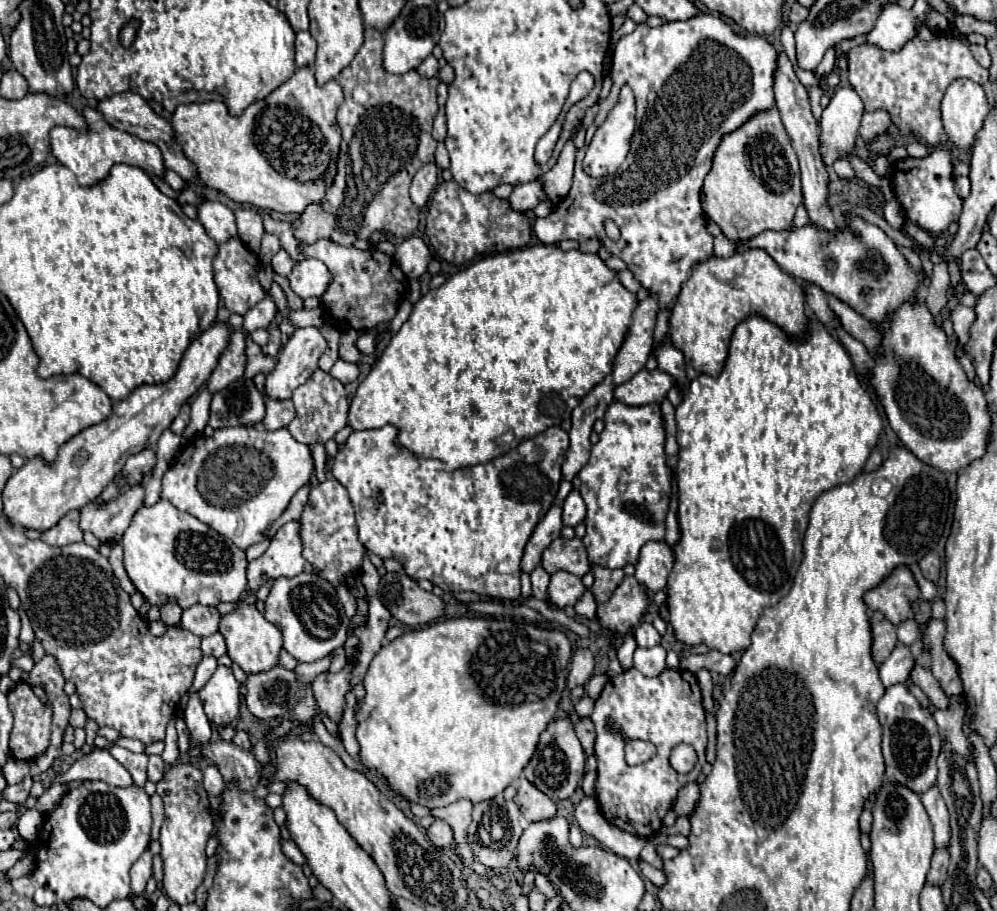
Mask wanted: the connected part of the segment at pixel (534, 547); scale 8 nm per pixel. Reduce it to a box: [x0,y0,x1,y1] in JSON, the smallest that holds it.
[521,505,563,573]

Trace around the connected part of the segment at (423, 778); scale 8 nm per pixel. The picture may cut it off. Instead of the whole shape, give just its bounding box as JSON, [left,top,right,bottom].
[355,617,571,809]

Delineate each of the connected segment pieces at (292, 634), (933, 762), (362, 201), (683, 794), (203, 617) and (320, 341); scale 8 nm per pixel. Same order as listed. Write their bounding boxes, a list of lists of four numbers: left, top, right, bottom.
[[265,573,351,663],[877,683,941,793],[295,27,439,245],[673,783,699,815],[179,603,219,637],[263,327,325,401]]

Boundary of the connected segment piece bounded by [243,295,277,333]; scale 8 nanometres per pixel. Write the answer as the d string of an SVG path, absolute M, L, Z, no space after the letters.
M267 295L263 301L259 301L253 309L249 309L245 315L243 315L243 329L247 333L255 331L255 329L267 329L273 315L277 313L277 307L273 303L273 299Z

